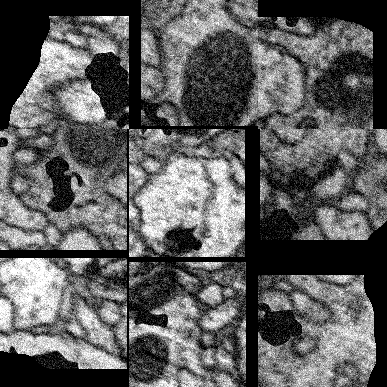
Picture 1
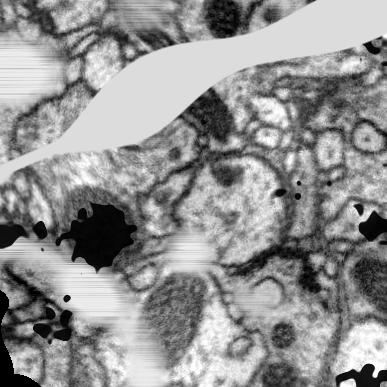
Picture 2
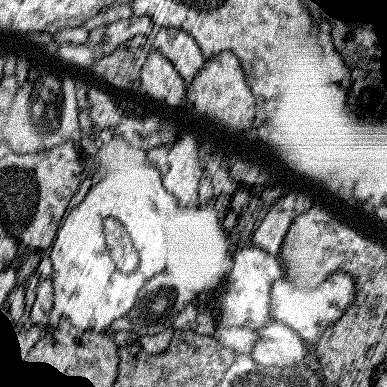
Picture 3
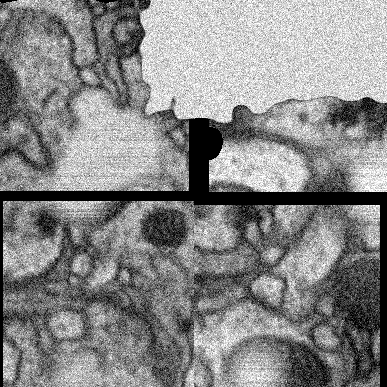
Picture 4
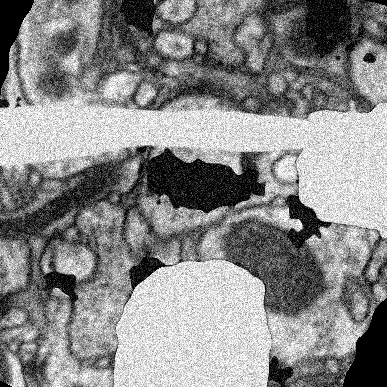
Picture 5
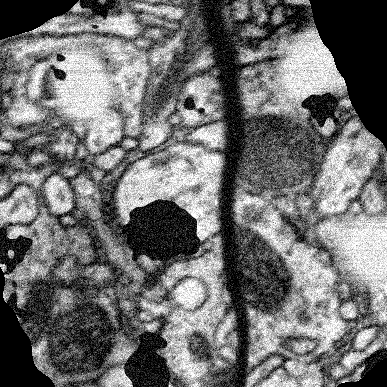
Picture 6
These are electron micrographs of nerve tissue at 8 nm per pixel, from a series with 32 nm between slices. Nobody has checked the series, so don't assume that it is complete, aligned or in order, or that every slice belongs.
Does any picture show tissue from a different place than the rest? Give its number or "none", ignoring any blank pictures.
3

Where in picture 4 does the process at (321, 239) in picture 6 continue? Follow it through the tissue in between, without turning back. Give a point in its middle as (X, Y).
(266, 288)

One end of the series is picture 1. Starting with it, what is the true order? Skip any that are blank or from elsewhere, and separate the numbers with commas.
1, 4, 2, 5, 6

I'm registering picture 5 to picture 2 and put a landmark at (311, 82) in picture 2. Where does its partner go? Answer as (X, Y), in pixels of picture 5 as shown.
(102, 38)

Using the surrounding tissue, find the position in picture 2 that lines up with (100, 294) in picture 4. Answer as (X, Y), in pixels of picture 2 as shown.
(300, 118)

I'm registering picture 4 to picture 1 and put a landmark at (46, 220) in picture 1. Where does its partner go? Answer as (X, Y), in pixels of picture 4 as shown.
(79, 67)

